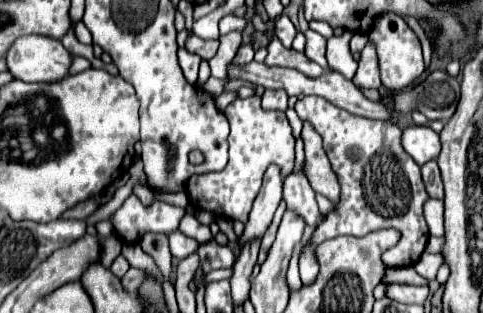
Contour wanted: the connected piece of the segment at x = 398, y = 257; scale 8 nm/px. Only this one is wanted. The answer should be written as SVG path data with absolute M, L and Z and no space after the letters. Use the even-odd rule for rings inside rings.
M303 96L295 104L295 112L303 122L309 122L317 134L321 134L323 148L341 184L341 200L335 212L325 216L325 222L317 226L317 230L299 254L299 270L303 284L309 286L317 278L317 244L345 234L365 236L379 228L401 230L399 246L389 248L383 254L383 262L389 268L413 266L423 254L429 238L429 228L423 216L423 204L429 200L429 194L425 192L421 180L421 168L405 152L405 148L401 148L401 128L391 122L369 120L349 114L329 104L327 100L321 100L319 96Z

